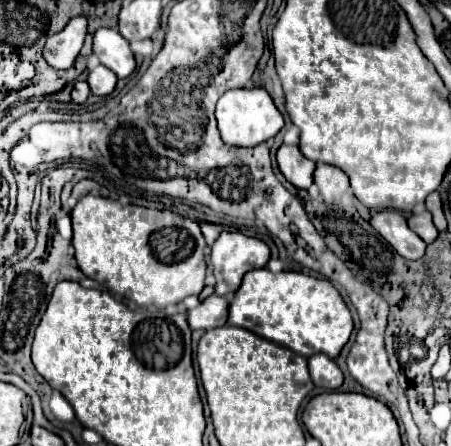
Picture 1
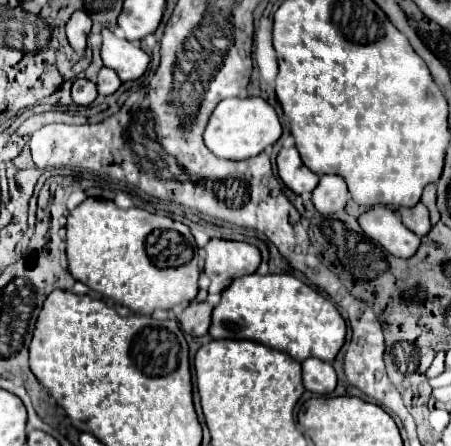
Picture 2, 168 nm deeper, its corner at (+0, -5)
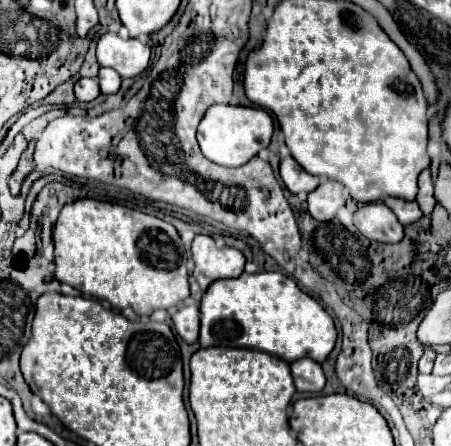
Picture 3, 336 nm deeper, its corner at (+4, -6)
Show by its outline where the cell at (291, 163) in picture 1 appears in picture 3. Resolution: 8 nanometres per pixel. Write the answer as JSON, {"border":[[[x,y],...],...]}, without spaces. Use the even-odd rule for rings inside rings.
{"border":[[[291,156],[281,160],[281,178],[283,178],[285,186],[289,188],[289,192],[293,192],[293,194],[311,192],[321,184],[319,176],[307,174]]]}

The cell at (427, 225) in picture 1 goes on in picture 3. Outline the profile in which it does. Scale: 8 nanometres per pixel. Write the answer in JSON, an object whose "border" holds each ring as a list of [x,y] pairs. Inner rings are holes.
{"border":[[[387,196],[387,198],[383,198],[383,202],[395,212],[397,220],[399,220],[403,226],[413,224],[413,222],[417,222],[417,220],[423,216],[423,212],[421,212],[421,208],[419,208],[419,204],[417,204],[415,200],[403,200],[403,198]]]}

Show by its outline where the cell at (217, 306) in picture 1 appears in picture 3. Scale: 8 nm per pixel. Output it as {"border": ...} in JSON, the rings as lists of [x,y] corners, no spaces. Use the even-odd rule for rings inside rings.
{"border":[[[183,306],[173,314],[173,324],[177,334],[187,342],[193,344],[199,338],[199,308],[197,306]]]}

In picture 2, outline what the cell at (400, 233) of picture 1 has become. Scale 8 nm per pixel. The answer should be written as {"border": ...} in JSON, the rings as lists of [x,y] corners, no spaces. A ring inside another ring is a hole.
{"border":[[[371,207],[359,217],[367,237],[383,245],[391,255],[409,259],[417,253],[421,239],[411,233],[399,219],[399,213],[389,207]]]}

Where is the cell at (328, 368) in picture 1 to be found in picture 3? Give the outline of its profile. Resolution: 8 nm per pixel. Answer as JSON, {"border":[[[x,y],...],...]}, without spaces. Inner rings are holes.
{"border":[[[301,358],[291,364],[291,376],[297,392],[321,392],[325,386],[325,374],[321,364],[311,358]]]}

